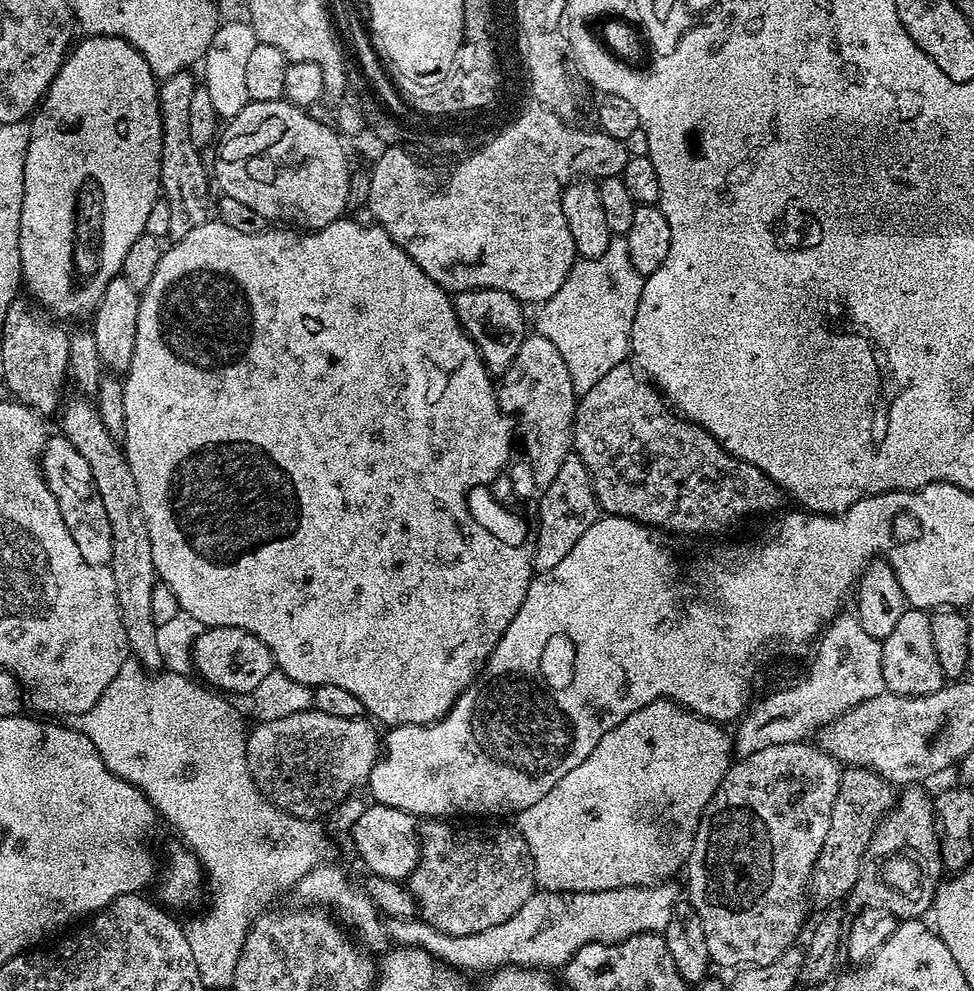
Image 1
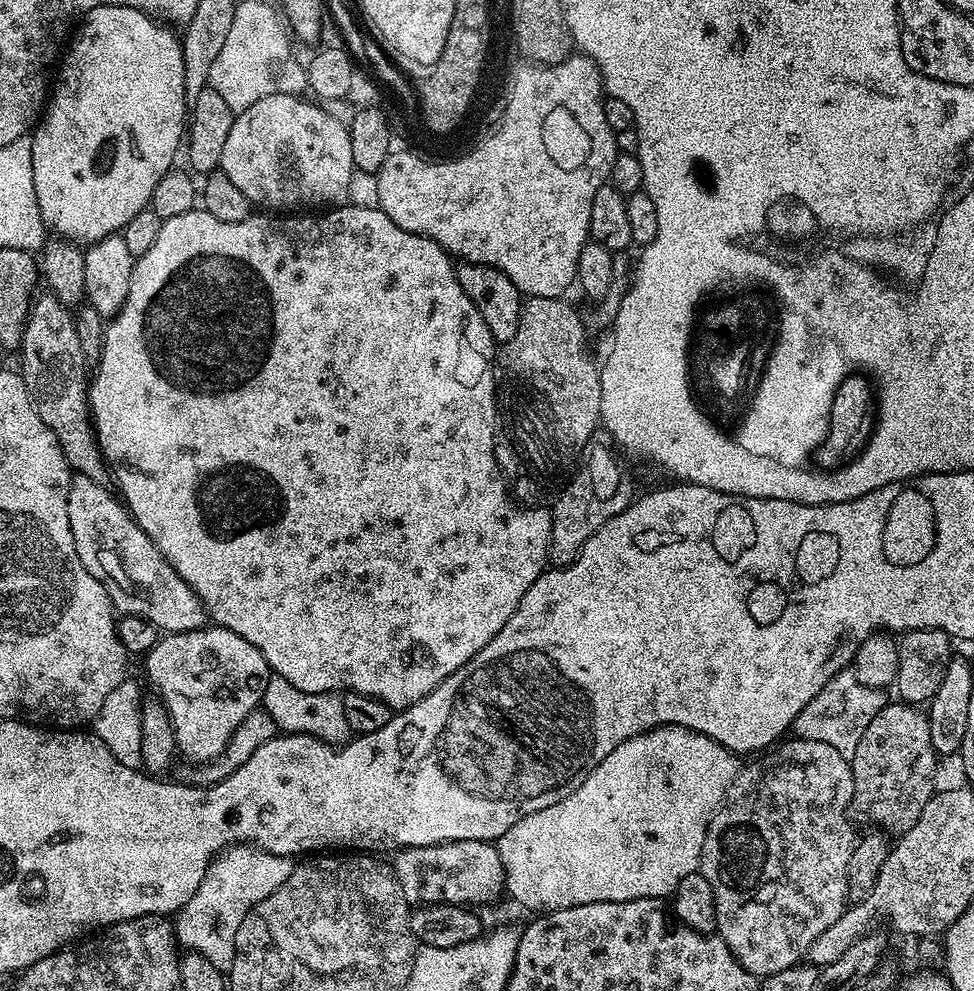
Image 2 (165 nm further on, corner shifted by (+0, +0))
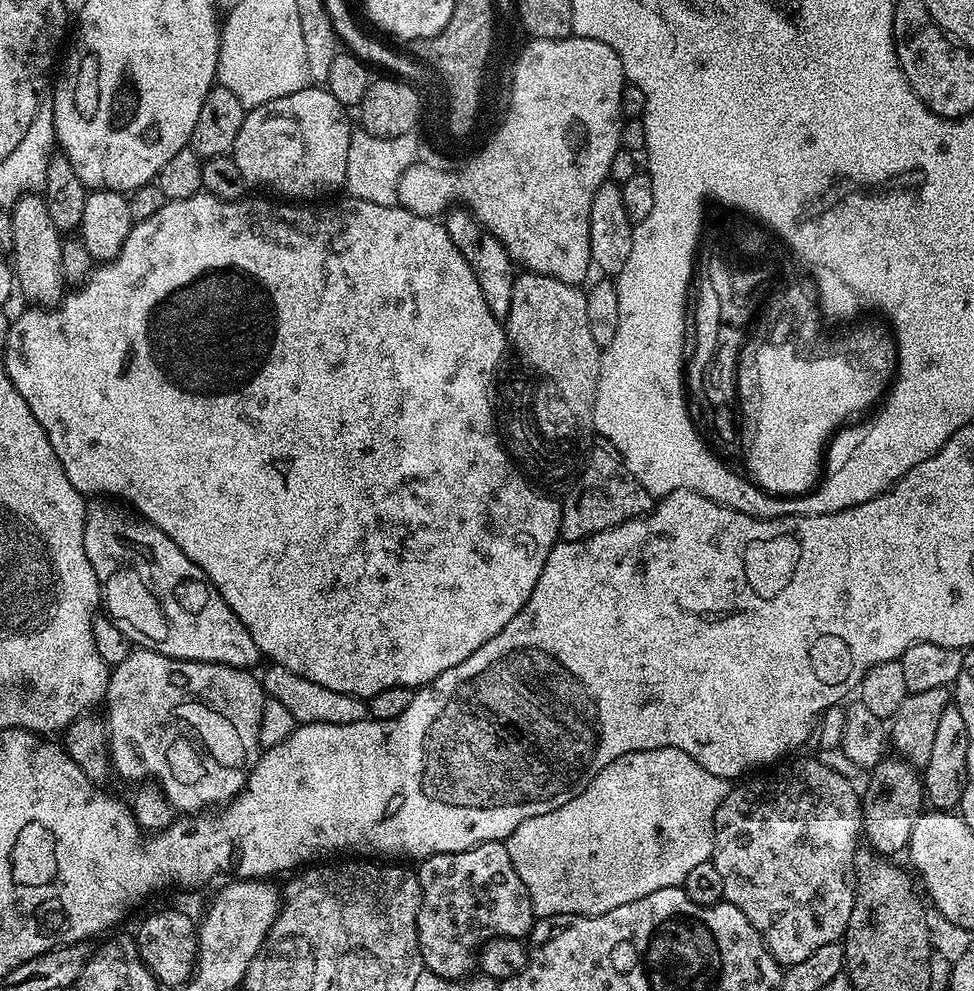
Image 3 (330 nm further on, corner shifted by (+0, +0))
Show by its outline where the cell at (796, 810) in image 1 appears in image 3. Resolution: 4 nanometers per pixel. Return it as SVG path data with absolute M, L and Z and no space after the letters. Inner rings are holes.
M791 760L773 767L763 774L753 775L748 778L753 778L753 780L745 779L740 782L745 782L745 784L737 783L729 791L727 798L721 802L714 814L716 833L711 858L712 865L716 867L718 875L722 878L724 900L738 906L738 910L742 910L742 914L746 914L746 918L750 918L754 930L758 930L758 934L764 939L764 945L781 966L803 962L804 959L810 958L810 954L814 954L814 950L827 944L835 944L843 937L846 926L850 922L850 910L854 910L854 894L856 893L854 858L856 849L862 840L862 796L858 788L856 792L855 786L838 769L831 768L830 765L823 764L820 760Z

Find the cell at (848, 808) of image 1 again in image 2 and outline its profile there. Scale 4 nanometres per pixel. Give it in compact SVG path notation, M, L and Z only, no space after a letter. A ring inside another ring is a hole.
M886 703L874 716L849 759L855 778L850 810L857 821L872 822L887 833L900 836L914 826L935 793L938 757L930 740L927 715L913 705L895 703Z

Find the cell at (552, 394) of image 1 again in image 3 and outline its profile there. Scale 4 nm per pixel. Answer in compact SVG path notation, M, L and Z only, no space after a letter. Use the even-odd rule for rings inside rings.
M521 271L512 284L506 336L510 344L524 348L524 356L528 356L536 368L544 368L544 372L560 384L560 392L568 396L568 404L576 408L576 416L580 416L584 424L594 424L602 349L594 342L586 322L585 289L546 274Z

